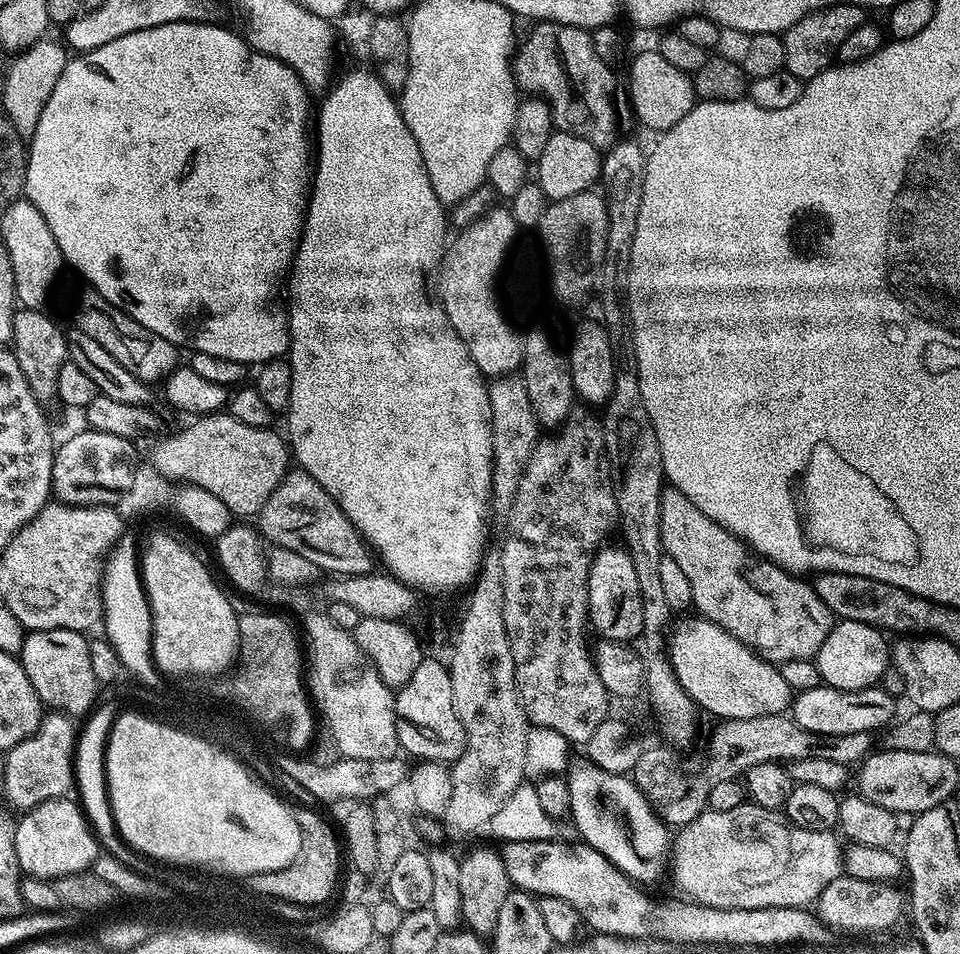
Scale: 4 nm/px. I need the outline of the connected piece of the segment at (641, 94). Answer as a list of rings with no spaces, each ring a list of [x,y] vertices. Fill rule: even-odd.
[[[658,50],[640,52],[633,58],[628,68],[628,96],[632,99],[633,114],[655,134],[666,133],[678,126],[698,100],[692,88],[692,76],[666,62]]]

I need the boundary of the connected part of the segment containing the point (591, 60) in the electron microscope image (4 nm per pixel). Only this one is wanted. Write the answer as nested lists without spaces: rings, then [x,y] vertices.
[[[536,22],[531,25],[532,29],[528,32],[528,37],[524,41],[519,41],[518,47],[514,52],[514,59],[512,60],[512,71],[516,78],[517,89],[526,91],[528,94],[539,94],[545,102],[548,103],[549,110],[552,111],[553,125],[559,131],[572,132],[578,138],[586,138],[586,142],[590,142],[594,147],[601,150],[607,150],[616,143],[618,139],[618,133],[616,133],[616,80],[612,77],[613,69],[602,58],[598,58],[598,54],[594,50],[594,42],[592,41],[591,31],[583,28],[575,28],[569,24],[550,24],[547,22]]]

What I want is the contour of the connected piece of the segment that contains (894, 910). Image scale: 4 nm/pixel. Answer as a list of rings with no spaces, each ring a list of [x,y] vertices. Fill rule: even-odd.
[[[841,874],[822,890],[814,911],[825,928],[836,932],[849,932],[852,936],[864,936],[867,932],[884,932],[892,928],[906,912],[906,896],[896,889],[895,883],[866,882],[847,874]]]

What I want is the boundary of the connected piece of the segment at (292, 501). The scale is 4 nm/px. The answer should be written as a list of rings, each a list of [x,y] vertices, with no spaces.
[[[289,471],[278,486],[278,490],[266,502],[266,506],[262,506],[258,514],[259,520],[258,531],[269,545],[285,547],[294,550],[297,554],[302,554],[302,557],[312,562],[321,573],[332,572],[328,574],[336,576],[361,576],[373,571],[372,554],[374,558],[374,552],[368,540],[361,535],[354,526],[354,522],[346,516],[342,506],[334,502],[334,498],[330,498],[330,494],[326,494],[326,490],[322,490],[322,486],[318,486],[318,482],[314,482],[314,478],[310,478],[310,474],[306,471]]]

